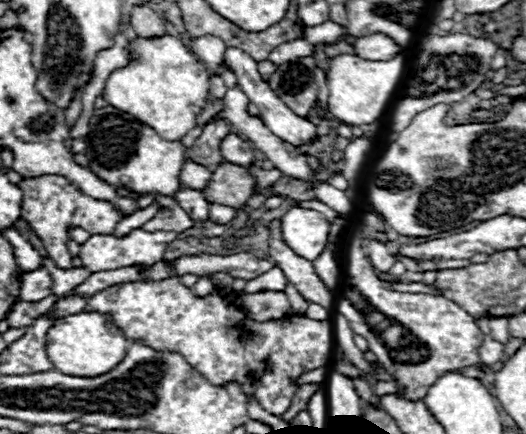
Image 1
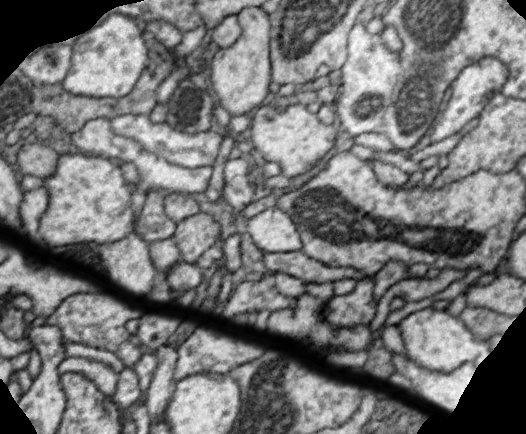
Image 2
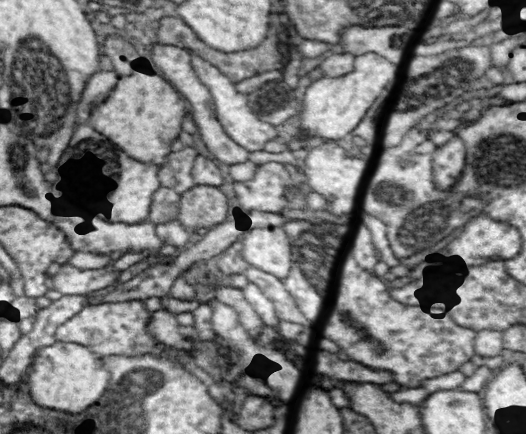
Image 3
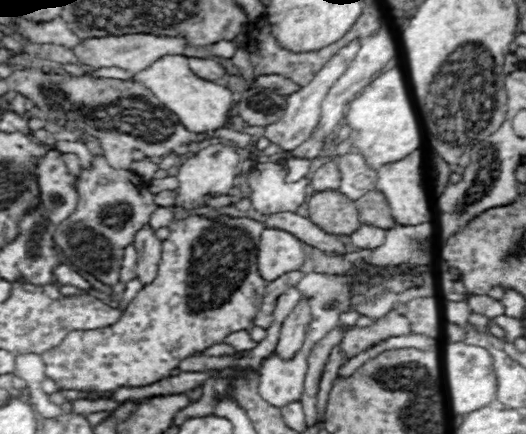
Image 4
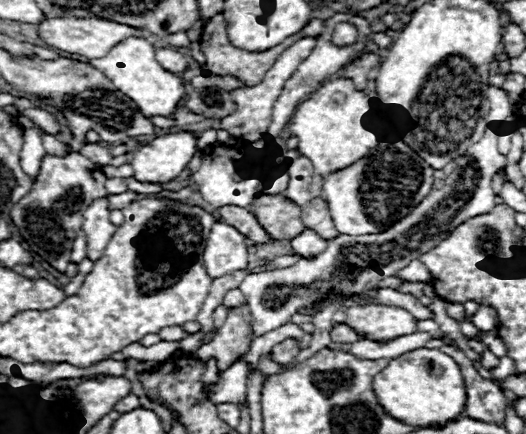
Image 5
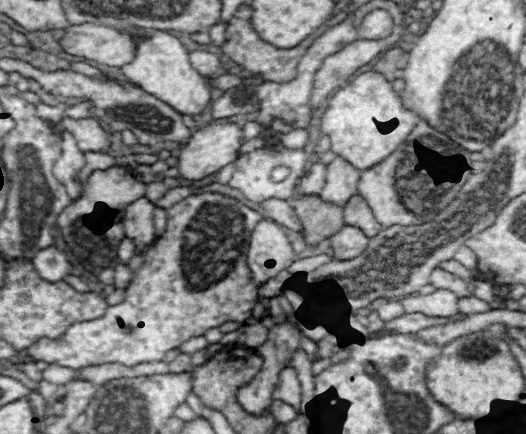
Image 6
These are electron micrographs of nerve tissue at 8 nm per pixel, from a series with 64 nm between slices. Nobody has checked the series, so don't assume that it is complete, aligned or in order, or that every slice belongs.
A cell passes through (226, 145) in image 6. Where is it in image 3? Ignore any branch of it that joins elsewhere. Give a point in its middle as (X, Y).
(345, 182)

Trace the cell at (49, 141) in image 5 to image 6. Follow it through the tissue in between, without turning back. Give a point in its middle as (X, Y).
(95, 160)

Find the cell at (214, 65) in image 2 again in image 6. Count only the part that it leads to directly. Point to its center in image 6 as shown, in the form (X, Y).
(163, 69)

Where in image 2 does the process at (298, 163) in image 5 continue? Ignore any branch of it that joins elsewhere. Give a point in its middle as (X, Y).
(153, 225)

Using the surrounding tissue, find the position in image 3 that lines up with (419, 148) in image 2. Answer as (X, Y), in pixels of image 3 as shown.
(403, 257)

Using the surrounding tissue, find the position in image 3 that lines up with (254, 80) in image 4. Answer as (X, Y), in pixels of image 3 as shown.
(286, 79)

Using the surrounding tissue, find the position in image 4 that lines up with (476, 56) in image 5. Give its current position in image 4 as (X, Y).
(491, 47)

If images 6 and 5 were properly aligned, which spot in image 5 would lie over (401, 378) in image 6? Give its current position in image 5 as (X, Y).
(348, 390)

